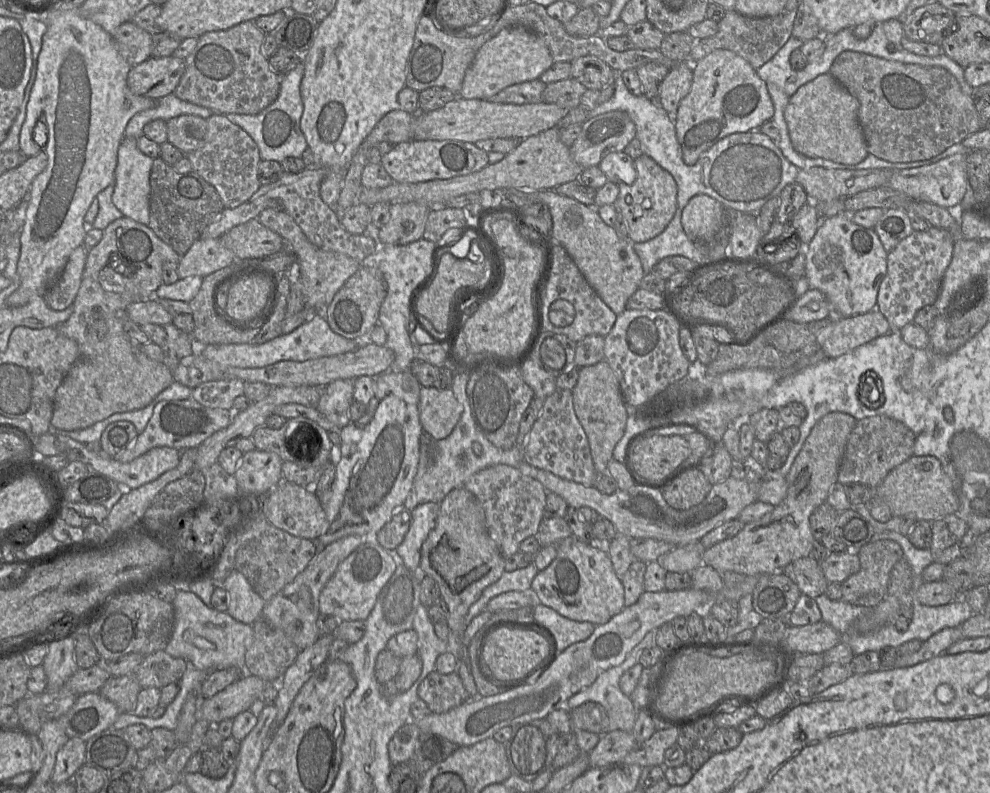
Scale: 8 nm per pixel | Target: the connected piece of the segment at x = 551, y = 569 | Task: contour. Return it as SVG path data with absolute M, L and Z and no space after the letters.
M571 536L556 544L557 554L551 564L532 581L531 590L540 602L560 615L594 625L607 623L624 608L624 589L614 572L605 546L583 543Z

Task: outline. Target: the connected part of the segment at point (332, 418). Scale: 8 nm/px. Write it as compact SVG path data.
M338 379L321 388L316 408L333 427L342 429L350 423L349 407L354 401L354 380Z

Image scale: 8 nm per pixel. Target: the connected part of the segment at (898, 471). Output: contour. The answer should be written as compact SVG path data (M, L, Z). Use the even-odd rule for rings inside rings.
M912 456L894 468L874 489L874 496L882 499L891 509L893 516L912 517L917 521L933 522L954 514L959 507L959 499L951 480L944 472L941 462L934 456Z

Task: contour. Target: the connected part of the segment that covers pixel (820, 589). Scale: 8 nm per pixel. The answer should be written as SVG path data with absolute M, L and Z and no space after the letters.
M811 556L789 563L782 572L798 586L802 594L811 598L824 594L829 584L819 562Z

